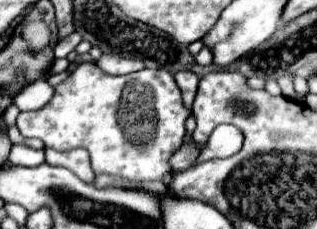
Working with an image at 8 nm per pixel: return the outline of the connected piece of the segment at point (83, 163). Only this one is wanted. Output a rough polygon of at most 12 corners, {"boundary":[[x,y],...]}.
{"boundary":[[45,149],[49,165],[67,167],[79,179],[93,183],[89,153]]}

